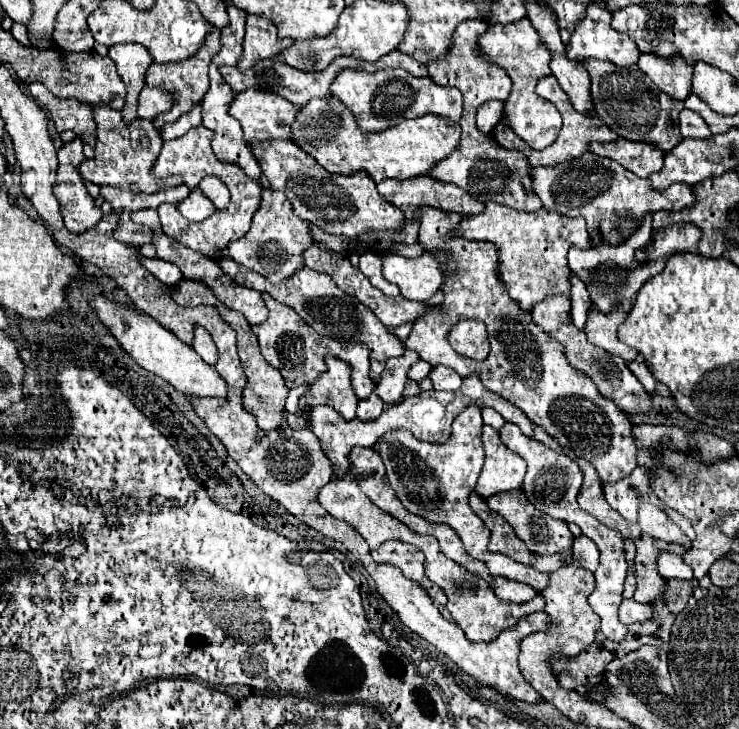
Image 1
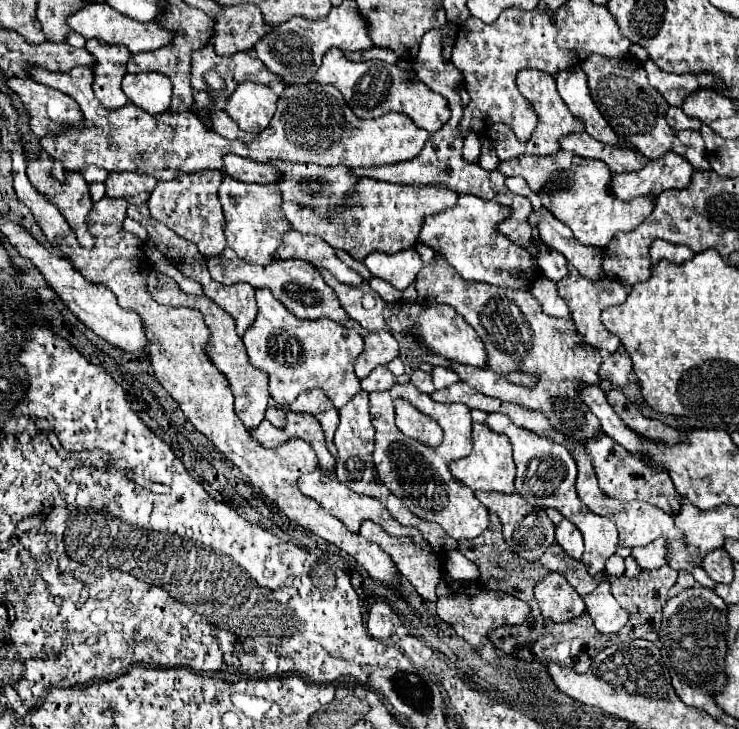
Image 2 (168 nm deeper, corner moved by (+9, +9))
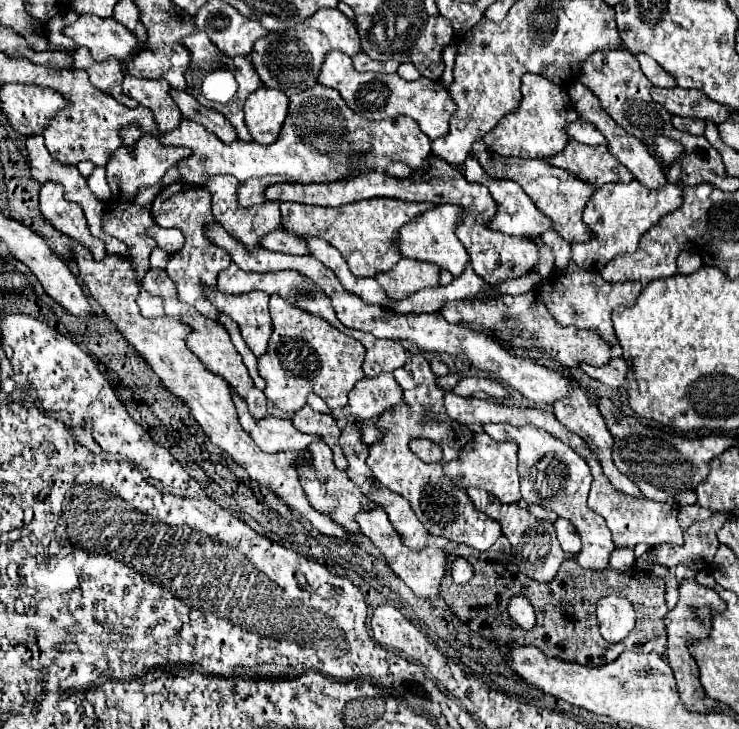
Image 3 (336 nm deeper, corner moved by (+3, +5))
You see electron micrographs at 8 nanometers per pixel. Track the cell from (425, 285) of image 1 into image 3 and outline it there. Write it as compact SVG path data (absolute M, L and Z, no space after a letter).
M400 258L400 262L382 274L376 274L378 284L386 290L388 298L406 298L420 288L438 284L440 268L432 262L414 262L414 258Z

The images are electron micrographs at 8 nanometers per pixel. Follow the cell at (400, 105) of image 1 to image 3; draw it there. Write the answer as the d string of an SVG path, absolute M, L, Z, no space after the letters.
M338 50L326 54L322 64L318 82L334 88L346 100L348 108L352 108L358 116L366 120L388 120L394 116L410 116L418 122L420 130L430 138L440 138L448 134L448 120L454 114L454 100L446 94L440 82L430 82L428 78L418 78L414 82L402 80L398 74L382 74L382 72L358 72L352 66L352 60Z

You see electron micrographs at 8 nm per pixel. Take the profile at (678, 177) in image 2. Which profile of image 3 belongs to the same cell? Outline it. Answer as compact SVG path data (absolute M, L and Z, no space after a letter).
M636 180L628 184L612 182L606 186L600 186L594 192L594 196L588 200L586 210L584 210L584 222L592 228L594 238L586 244L572 244L572 260L584 270L600 272L602 266L610 262L610 258L614 258L616 254L634 252L640 236L650 226L654 226L664 214L678 210L684 198L682 190L684 190L682 184L670 184L670 182L666 182L658 190L650 190Z

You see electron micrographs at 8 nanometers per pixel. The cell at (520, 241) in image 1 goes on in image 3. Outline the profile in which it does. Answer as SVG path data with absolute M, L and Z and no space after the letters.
M442 204L418 218L414 218L412 222L408 222L400 234L398 234L398 248L402 252L402 256L406 258L416 258L416 260L426 260L426 262L434 262L440 268L450 270L454 276L460 276L468 264L468 252L464 250L462 242L456 236L456 228L464 218L464 210L462 206L450 206L450 204Z

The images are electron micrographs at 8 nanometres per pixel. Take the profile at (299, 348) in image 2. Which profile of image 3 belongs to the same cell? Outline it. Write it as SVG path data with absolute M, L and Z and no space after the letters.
M278 294L270 296L270 316L274 332L268 342L266 354L258 358L258 374L266 380L266 396L286 414L296 414L310 392L316 392L328 408L344 408L348 392L364 378L362 362L366 348L330 326L324 318L312 316L306 310L284 302Z

